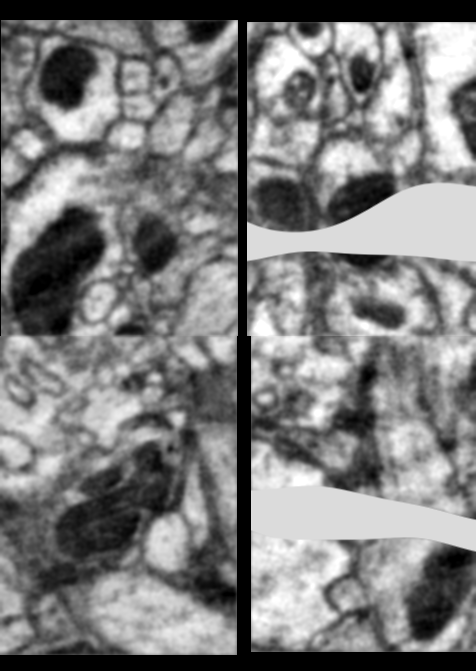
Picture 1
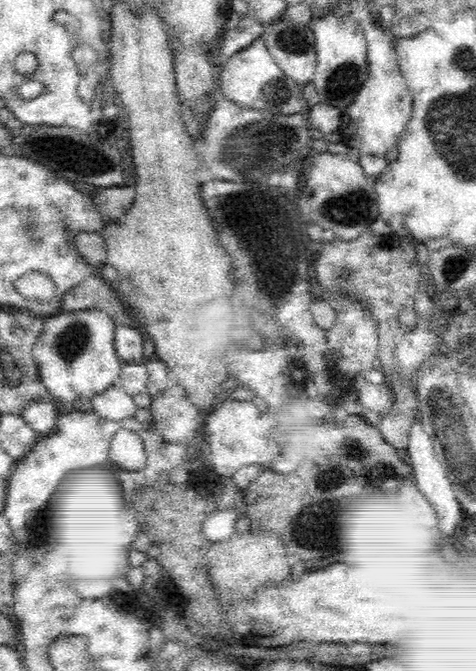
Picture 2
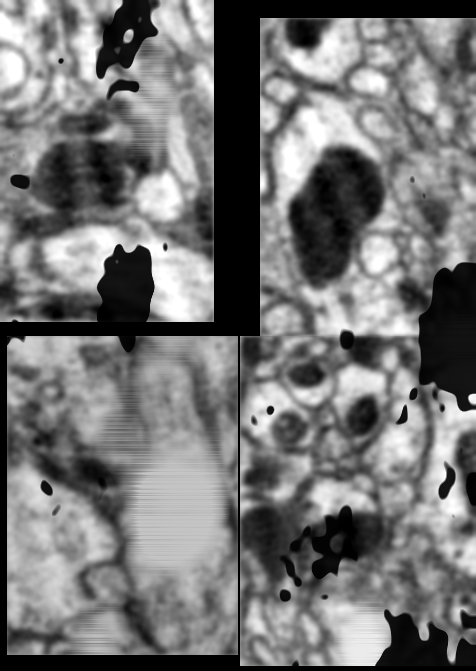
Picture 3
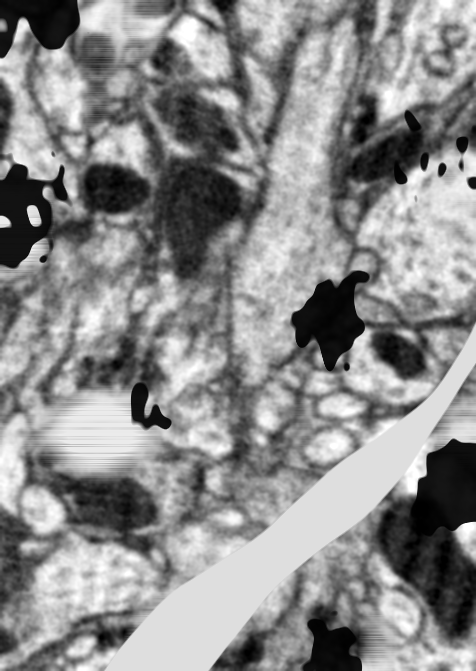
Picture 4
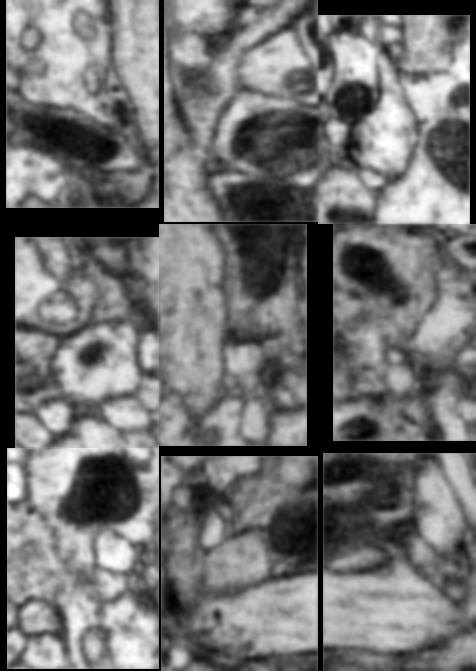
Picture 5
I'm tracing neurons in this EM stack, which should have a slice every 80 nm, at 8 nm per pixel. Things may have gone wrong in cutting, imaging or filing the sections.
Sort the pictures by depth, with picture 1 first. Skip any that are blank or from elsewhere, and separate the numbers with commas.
1, 3, 4, 2, 5

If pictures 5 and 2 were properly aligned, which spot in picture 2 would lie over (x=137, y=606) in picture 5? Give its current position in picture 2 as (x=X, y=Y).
(x=115, y=608)

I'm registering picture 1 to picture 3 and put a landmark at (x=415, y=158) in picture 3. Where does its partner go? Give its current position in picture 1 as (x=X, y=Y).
(x=148, y=203)

